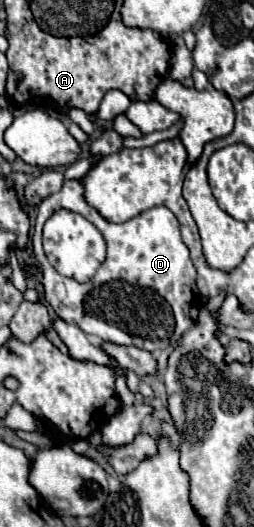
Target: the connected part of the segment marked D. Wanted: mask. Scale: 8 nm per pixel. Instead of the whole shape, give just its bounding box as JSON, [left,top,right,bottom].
[32,179,200,351]

